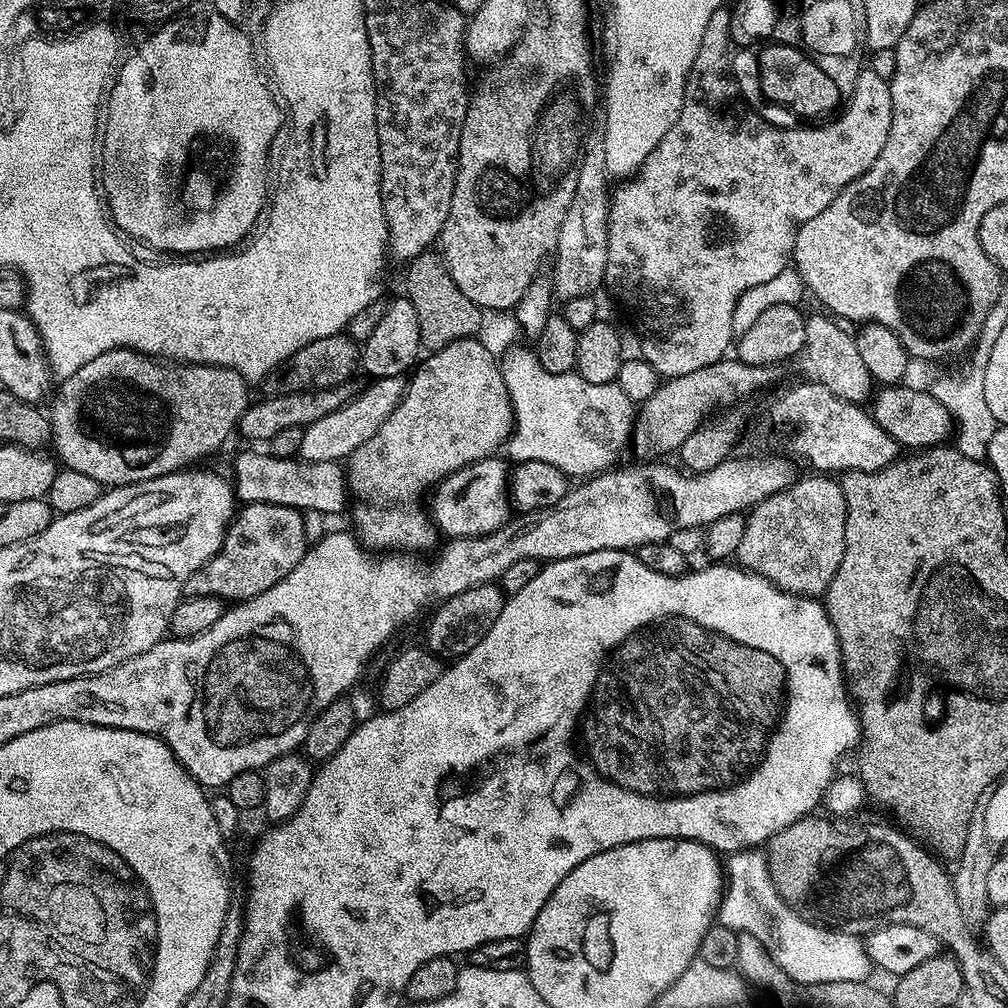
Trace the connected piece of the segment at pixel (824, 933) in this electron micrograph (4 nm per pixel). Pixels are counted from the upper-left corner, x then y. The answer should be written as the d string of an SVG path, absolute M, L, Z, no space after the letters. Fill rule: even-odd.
M803 915L796 920L784 920L784 928L772 928L772 932L780 932L780 936L784 936L784 944L776 944L776 956L784 960L782 969L788 968L786 974L792 972L789 978L798 983L867 981L868 975L874 972L867 947L861 941L859 944L855 935L819 928ZM784 948L800 948L800 952L784 952Z

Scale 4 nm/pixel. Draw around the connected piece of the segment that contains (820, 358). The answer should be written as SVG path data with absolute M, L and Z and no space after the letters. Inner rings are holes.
M809 315L806 319L806 342L802 356L803 359L808 359L808 368L812 371L811 379L826 386L830 394L851 404L863 405L873 395L874 381L870 370L866 370L866 362L862 362L858 355L856 337L851 331L848 333L846 329L839 328L844 326L837 323L831 315L823 315Z

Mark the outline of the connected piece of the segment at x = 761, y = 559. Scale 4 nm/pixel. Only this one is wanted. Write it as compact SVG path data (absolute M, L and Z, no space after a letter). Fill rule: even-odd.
M808 475L812 476L797 479L791 488L766 497L747 513L742 540L734 556L739 567L766 578L783 592L820 598L842 562L846 502L844 491L831 475Z

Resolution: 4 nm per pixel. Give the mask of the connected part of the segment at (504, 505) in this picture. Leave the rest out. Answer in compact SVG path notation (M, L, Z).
M499 455L487 456L485 460L474 462L454 474L450 474L445 480L436 485L432 496L432 508L430 515L433 524L445 537L459 538L462 536L485 536L494 530L498 530L503 524L507 524L513 515L514 508L510 503L510 468L500 461Z

